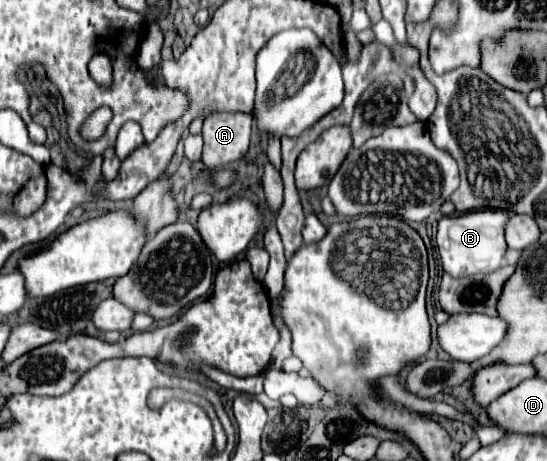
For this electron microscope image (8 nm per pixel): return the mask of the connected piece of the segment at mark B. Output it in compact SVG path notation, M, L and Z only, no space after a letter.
M494 209L464 213L458 217L442 217L438 221L436 245L442 257L444 269L452 277L468 277L474 273L492 273L496 267L500 267L508 249L504 239L506 221L508 221L508 213L494 211Z

